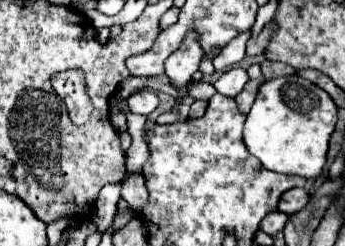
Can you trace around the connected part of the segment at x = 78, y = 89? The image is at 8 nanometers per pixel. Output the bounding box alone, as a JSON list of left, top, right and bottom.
[53,69,91,125]

